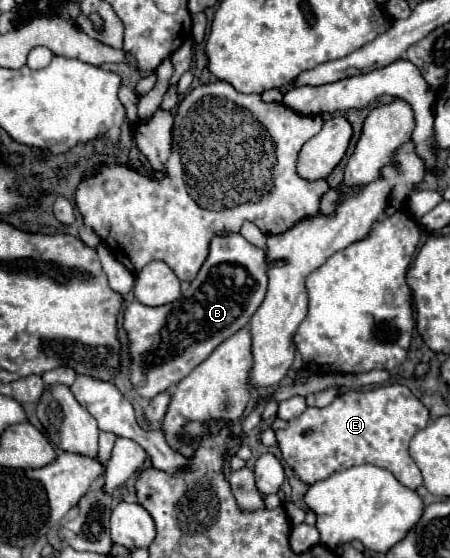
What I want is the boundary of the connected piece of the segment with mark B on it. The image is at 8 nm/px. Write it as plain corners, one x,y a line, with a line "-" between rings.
229,232
227,236
215,236
209,246
209,256
201,266
195,280
189,284
187,292
171,304
165,306
145,306
141,302
131,302
123,314
123,328
129,338
129,380
141,398
155,398
159,392
169,390
181,378
185,378
195,366
199,366
223,340
233,336
237,330
249,324
255,310
261,306
267,290
267,268
263,250
247,242
241,234

